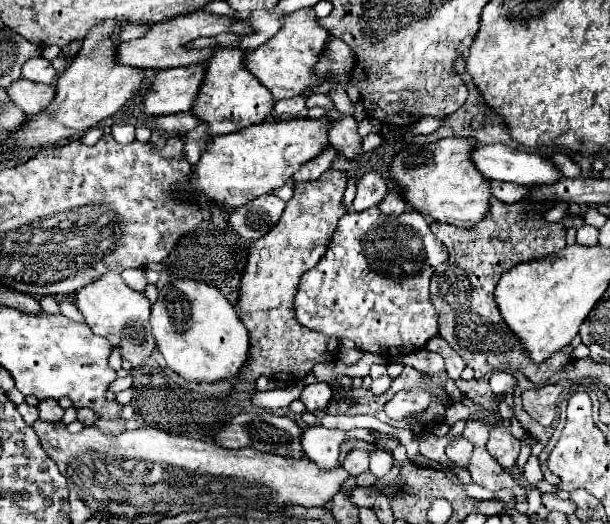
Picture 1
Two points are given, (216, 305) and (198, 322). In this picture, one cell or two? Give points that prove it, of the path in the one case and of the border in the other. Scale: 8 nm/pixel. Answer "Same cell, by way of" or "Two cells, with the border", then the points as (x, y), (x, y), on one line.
Same cell, by way of (205, 311)

